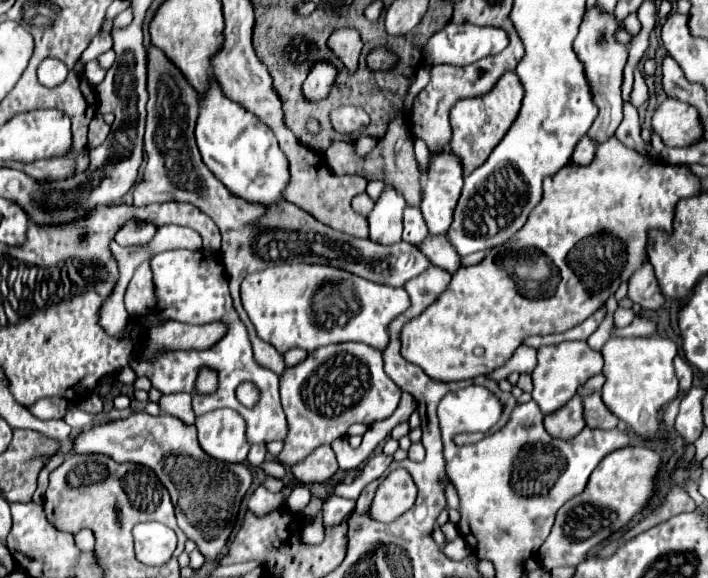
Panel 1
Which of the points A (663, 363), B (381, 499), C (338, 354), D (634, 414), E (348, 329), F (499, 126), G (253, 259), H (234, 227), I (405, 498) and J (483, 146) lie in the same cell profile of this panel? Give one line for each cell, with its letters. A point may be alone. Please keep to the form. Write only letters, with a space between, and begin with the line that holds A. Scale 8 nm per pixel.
A D
B I
C
E
F J
G H

